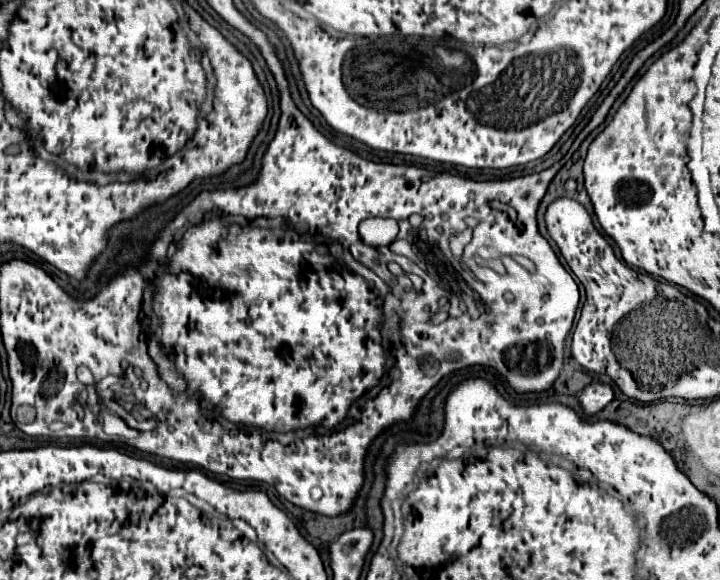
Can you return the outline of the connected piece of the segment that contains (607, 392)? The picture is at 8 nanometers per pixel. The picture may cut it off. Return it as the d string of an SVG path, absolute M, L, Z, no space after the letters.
M590 383L578 397L580 407L584 409L586 415L600 413L612 399L614 399L612 387L604 385L604 383Z

